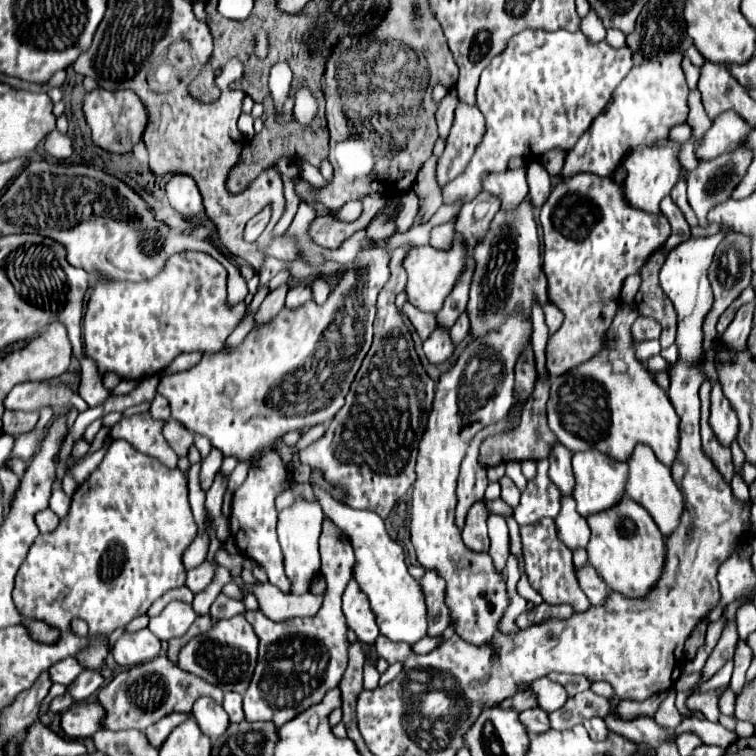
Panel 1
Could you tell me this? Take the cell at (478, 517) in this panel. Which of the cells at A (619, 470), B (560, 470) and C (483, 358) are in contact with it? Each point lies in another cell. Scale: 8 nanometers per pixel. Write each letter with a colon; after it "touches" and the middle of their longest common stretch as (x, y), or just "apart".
A: apart
B: apart
C: touches (469, 548)

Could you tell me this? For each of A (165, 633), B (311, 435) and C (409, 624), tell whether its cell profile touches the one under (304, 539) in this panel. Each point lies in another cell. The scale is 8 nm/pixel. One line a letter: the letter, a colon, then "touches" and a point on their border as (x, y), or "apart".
A: apart
B: apart
C: touches (321, 508)

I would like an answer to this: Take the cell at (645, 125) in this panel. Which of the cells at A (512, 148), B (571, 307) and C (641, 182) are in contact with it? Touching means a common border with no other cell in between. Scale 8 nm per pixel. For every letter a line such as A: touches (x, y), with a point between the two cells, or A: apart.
A: touches (602, 110)
B: touches (585, 172)
C: touches (632, 147)

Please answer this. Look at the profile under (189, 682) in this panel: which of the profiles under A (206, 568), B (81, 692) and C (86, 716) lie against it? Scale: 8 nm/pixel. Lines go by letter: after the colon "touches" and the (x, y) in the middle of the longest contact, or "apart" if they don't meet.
A: apart
B: touches (101, 687)
C: touches (104, 710)

